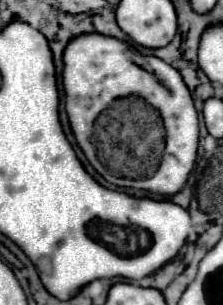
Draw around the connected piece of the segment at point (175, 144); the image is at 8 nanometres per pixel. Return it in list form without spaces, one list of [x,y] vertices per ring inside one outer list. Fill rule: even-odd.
[[[83,34],[79,38],[73,38],[63,54],[65,70],[63,70],[63,88],[65,88],[65,110],[69,116],[71,130],[75,134],[77,144],[85,152],[91,166],[113,184],[115,176],[111,176],[99,160],[95,160],[95,148],[91,148],[91,120],[115,100],[115,96],[127,96],[127,92],[139,92],[139,96],[147,96],[159,112],[163,112],[163,124],[167,124],[167,156],[163,156],[163,164],[159,166],[159,172],[151,180],[137,180],[135,186],[141,190],[149,190],[163,196],[177,194],[193,170],[195,158],[197,158],[197,142],[199,142],[199,120],[197,110],[193,106],[191,92],[187,92],[187,86],[183,84],[183,78],[179,72],[165,64],[163,60],[149,56],[151,72],[137,66],[129,56],[129,46],[123,40],[107,38],[99,34]]]

